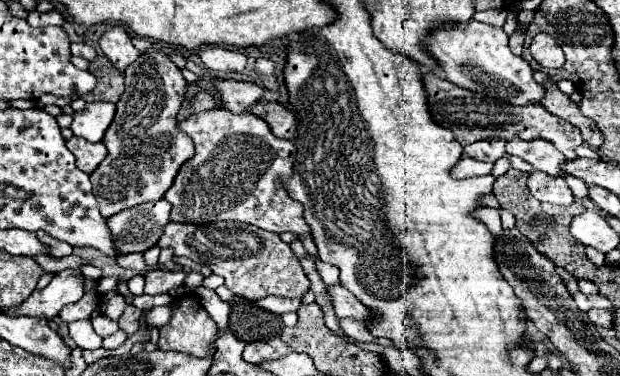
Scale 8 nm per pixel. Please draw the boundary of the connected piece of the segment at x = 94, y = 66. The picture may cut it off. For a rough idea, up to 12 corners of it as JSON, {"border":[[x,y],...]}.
{"border":[[105,56],[93,60],[95,90],[87,102],[117,102],[125,90],[123,74]]}

